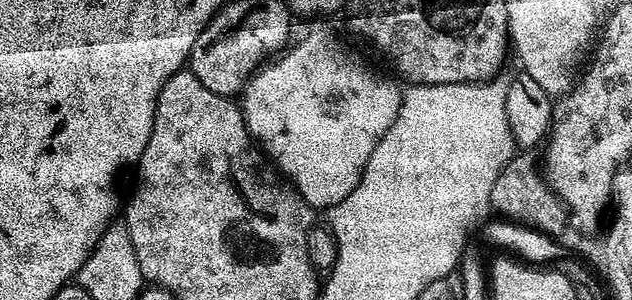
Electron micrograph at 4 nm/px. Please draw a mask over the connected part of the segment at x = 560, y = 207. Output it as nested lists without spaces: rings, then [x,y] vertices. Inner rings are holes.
[[[516,153],[501,169],[497,181],[493,181],[490,210],[496,216],[512,223],[521,223],[525,227],[536,227],[547,235],[560,236],[561,231],[569,227],[569,212],[558,195],[547,184],[544,172],[535,164],[531,153]]]

